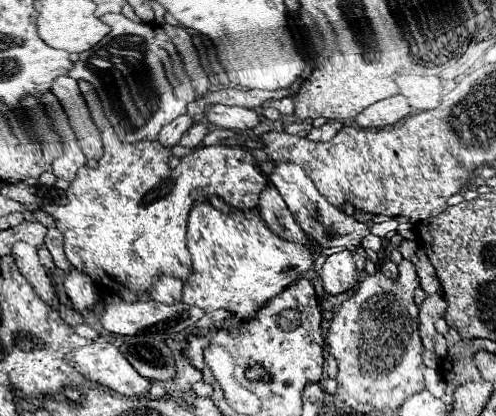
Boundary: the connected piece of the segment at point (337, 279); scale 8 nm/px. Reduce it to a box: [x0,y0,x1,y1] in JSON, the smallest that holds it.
[319,249,359,295]

